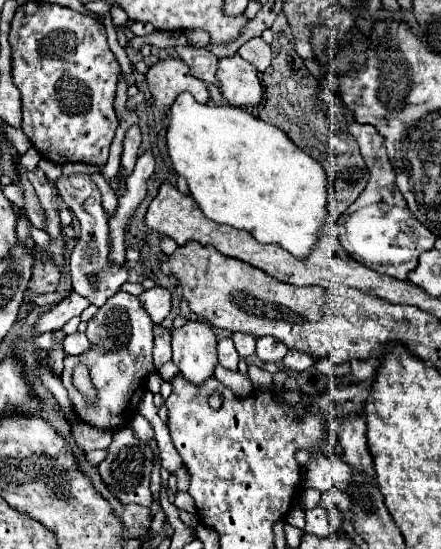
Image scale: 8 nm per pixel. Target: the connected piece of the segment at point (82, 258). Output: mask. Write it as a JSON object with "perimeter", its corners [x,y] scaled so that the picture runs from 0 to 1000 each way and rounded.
{"perimeter":[[[190,317],[136,321],[127,328],[127,342],[145,372],[181,401],[181,434],[159,466],[159,503],[168,528],[195,539],[213,557],[236,557],[236,550],[268,532],[272,521],[290,510],[290,495],[281,492],[281,485],[245,481],[245,393],[227,368],[227,346],[204,324],[190,324]]]}

